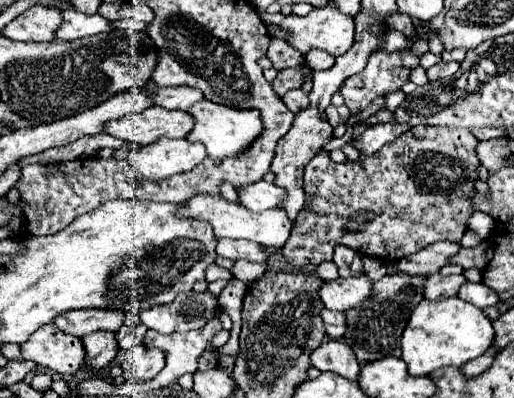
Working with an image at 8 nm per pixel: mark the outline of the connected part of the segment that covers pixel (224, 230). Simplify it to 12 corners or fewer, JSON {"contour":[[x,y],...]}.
{"contour":[[194,194],[180,218],[206,220],[216,238],[282,248],[292,222],[254,214],[220,194]]}

